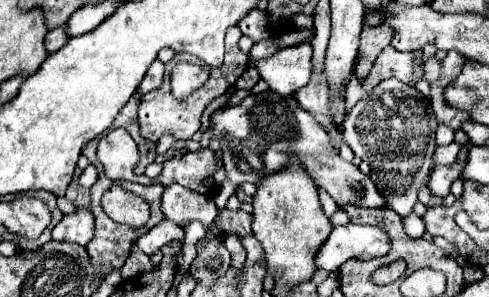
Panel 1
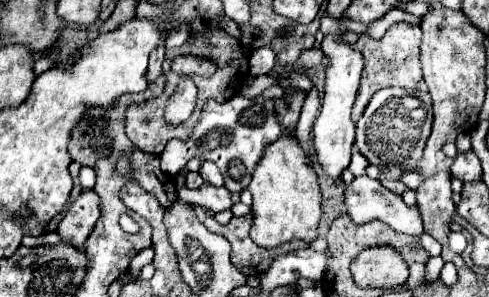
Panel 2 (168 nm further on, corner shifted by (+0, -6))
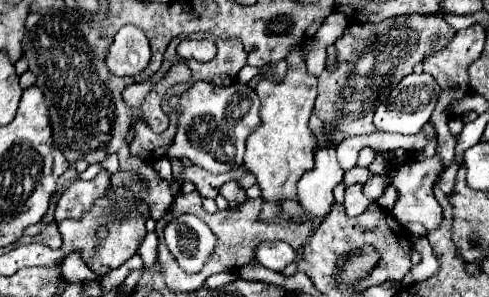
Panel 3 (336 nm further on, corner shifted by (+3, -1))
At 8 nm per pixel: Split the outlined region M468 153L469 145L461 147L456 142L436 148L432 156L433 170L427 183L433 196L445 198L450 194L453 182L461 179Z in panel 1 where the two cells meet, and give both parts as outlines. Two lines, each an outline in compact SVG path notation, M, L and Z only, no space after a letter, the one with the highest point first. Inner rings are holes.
M452 142L447 146L438 146L432 156L433 167L452 165L453 161L457 159L459 150L461 150L461 146L456 142Z
M465 145L457 152L457 159L453 161L452 165L433 167L427 183L433 196L445 198L450 194L453 182L461 179L468 153L469 145Z

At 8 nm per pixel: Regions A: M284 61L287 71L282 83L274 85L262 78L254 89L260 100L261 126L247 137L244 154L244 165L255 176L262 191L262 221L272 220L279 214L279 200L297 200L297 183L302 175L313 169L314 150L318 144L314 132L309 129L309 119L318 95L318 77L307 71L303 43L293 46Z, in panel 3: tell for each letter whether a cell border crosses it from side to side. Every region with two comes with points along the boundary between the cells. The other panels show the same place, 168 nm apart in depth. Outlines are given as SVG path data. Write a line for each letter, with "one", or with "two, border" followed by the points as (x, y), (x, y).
A: one

